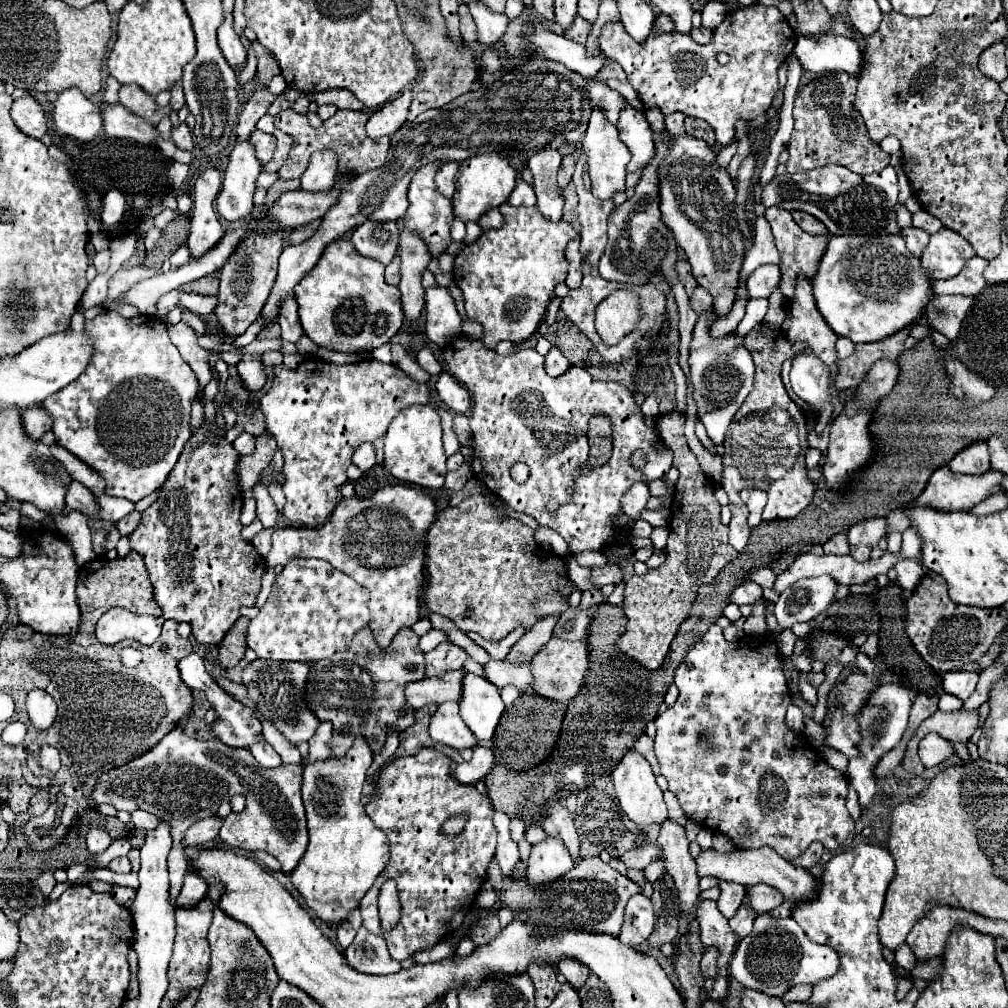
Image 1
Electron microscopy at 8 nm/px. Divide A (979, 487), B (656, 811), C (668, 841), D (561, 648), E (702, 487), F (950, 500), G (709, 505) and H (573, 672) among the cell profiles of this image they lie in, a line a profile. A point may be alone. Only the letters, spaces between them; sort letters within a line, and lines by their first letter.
A F
B
C
D H
E G

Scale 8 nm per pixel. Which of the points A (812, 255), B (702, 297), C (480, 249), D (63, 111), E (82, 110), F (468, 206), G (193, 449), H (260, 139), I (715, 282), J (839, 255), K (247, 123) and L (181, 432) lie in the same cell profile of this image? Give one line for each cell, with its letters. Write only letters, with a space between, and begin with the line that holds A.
A
B
C
D E
F
G
H
I
J
K
L

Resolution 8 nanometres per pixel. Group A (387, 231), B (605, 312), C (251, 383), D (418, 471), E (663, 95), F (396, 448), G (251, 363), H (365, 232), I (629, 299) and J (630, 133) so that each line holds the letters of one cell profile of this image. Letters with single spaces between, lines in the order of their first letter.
A H
B I
C G
D F
E
J

